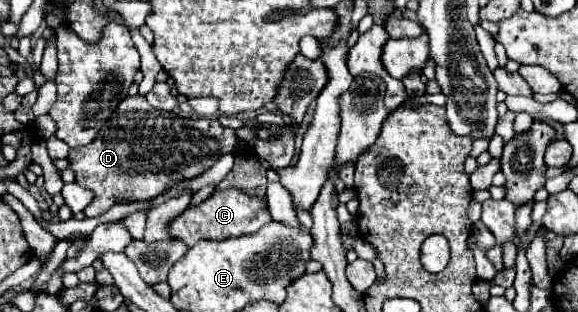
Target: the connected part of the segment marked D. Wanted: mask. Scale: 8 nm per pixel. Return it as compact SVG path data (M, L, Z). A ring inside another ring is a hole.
M142 95L122 99L108 121L110 127L104 125L90 145L76 147L68 155L68 167L76 173L76 183L96 191L94 201L84 209L86 217L102 215L118 199L148 201L160 195L168 185L178 185L184 179L202 175L216 163L216 155L220 159L236 147L234 129L222 127L220 121L194 121L158 111L150 107Z

